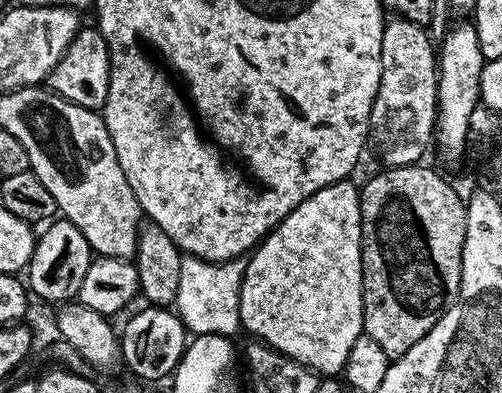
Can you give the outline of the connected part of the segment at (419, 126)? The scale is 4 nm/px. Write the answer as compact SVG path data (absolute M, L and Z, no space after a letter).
M399 17L391 18L385 27L381 37L381 79L380 88L376 93L376 99L373 100L372 111L369 113L369 131L367 133L367 144L370 151L382 161L382 165L387 168L396 166L408 166L421 162L423 155L428 147L431 148L434 138L435 119L438 113L438 73L437 73L437 52L436 47L431 43L427 30L414 21L404 20Z

